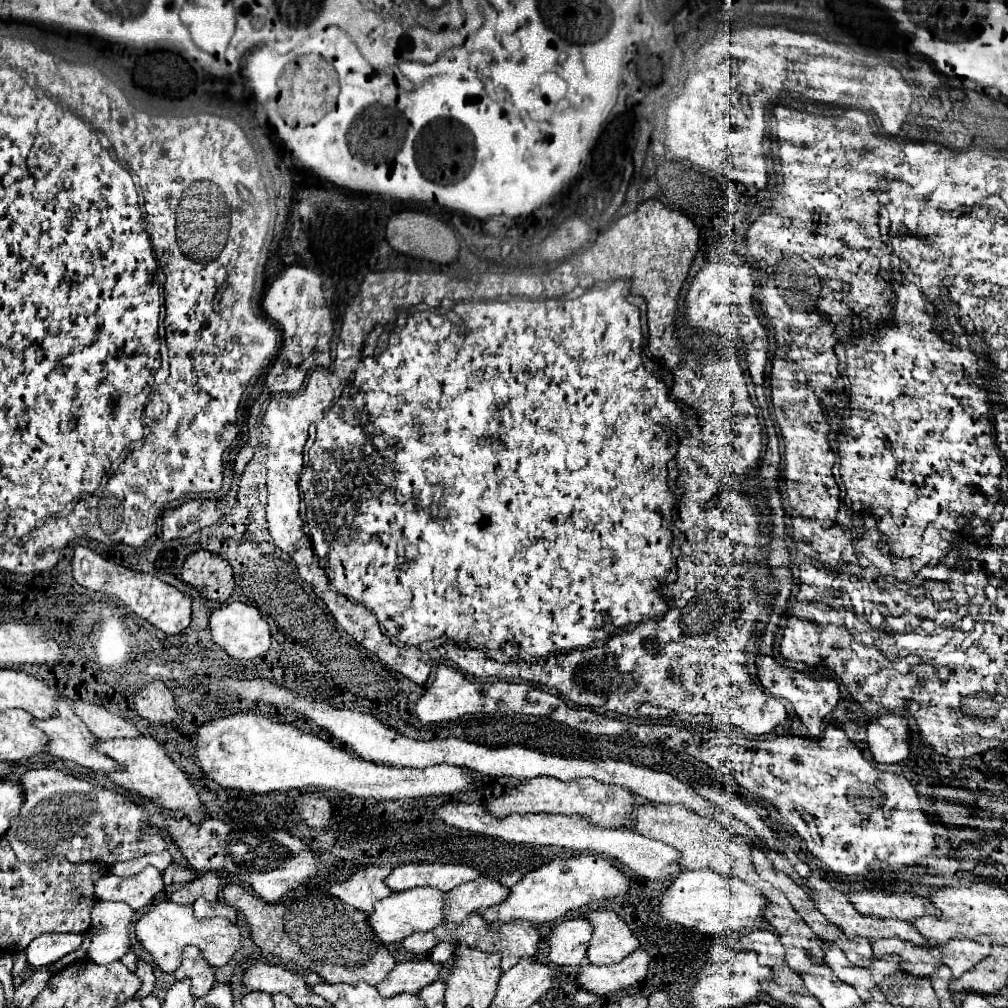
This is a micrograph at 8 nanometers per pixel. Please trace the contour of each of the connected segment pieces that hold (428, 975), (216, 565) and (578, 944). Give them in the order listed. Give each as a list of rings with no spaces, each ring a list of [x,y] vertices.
[[[414,960],[400,962],[384,982],[380,982],[378,992],[382,996],[396,996],[402,992],[418,994],[424,986],[436,982],[442,974],[442,964],[434,964],[430,960]]]
[[[214,552],[190,554],[182,566],[182,580],[210,600],[226,602],[234,594],[234,570]]]
[[[586,918],[562,922],[550,936],[548,960],[556,966],[580,966],[592,938],[592,924]]]

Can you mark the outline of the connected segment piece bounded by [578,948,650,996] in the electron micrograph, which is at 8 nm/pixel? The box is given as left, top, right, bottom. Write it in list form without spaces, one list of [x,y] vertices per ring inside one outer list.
[[[638,948],[616,966],[594,966],[594,964],[582,966],[578,972],[578,980],[584,990],[602,996],[642,982],[646,978],[648,968],[650,968],[650,956],[642,948]]]

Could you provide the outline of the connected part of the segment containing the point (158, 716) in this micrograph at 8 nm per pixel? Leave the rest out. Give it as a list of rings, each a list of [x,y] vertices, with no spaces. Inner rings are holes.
[[[152,682],[134,696],[136,712],[150,720],[152,724],[172,722],[178,718],[176,710],[172,710],[172,696],[160,682]]]

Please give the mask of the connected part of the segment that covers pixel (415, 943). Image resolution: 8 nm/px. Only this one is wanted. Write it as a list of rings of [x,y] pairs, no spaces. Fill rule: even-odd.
[[[472,914],[472,918],[468,918],[468,920],[460,922],[460,924],[446,922],[444,926],[438,926],[432,932],[412,934],[402,944],[404,944],[404,948],[408,952],[426,954],[440,942],[450,942],[454,946],[470,946],[470,948],[478,948],[478,950],[484,950],[484,952],[502,952],[502,956],[504,956],[502,970],[510,970],[522,956],[534,956],[536,954],[536,950],[538,950],[538,932],[534,930],[534,926],[530,922],[502,924],[502,922],[488,922],[482,916]]]

